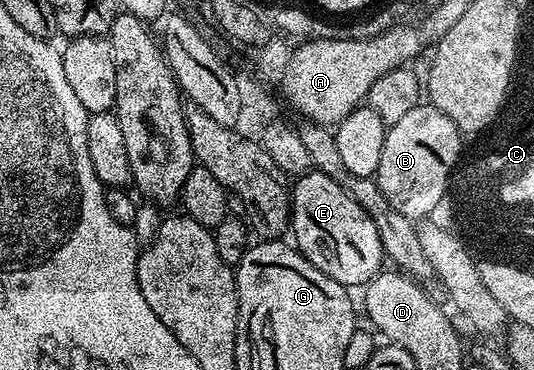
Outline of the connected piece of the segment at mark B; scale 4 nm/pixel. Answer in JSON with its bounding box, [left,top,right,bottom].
[374,103,456,219]

